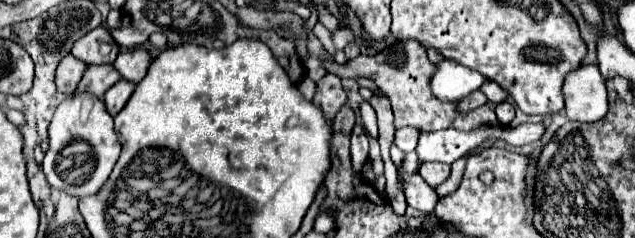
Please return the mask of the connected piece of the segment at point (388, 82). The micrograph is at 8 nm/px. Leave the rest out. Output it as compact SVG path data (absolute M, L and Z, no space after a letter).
M313 32L309 34L307 48L309 48L311 56L317 56L323 62L327 72L331 72L339 78L357 78L357 76L371 78L379 86L379 90L383 90L387 94L387 98L391 100L391 108L395 114L395 128L413 126L421 132L437 132L437 130L445 130L445 128L457 128L457 130L469 132L471 128L479 128L483 124L499 124L493 108L487 104L479 106L475 110L469 110L469 112L459 112L457 104L443 104L431 92L429 82L431 82L431 72L435 72L435 64L429 62L425 48L417 40L395 42L393 46L377 52L375 56L359 54L357 58L349 60L345 66L337 64L333 60L333 56L325 52L325 48L321 46L321 42L317 40L317 36Z

